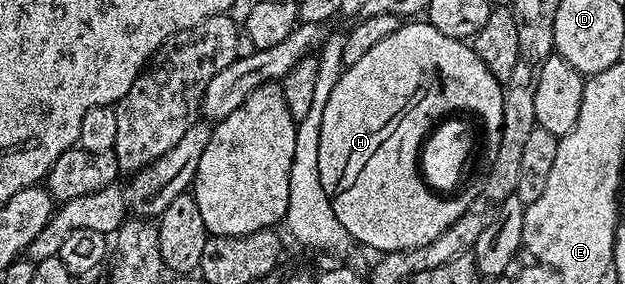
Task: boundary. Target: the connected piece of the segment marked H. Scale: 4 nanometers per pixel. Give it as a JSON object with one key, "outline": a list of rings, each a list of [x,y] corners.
{"outline":[[[425,20],[407,21],[392,36],[384,36],[384,40],[380,40],[380,44],[375,44],[369,52],[364,52],[364,56],[360,56],[360,60],[356,60],[356,64],[343,69],[336,88],[332,88],[332,96],[328,96],[328,104],[324,104],[324,120],[320,120],[320,184],[324,184],[324,192],[328,192],[328,200],[332,204],[332,212],[336,212],[336,220],[340,220],[340,224],[344,224],[344,228],[348,228],[348,232],[359,246],[370,252],[373,250],[389,252],[422,248],[424,244],[432,244],[432,240],[436,240],[436,236],[440,236],[440,232],[444,232],[444,228],[452,225],[466,211],[468,202],[465,197],[463,199],[461,196],[441,198],[428,191],[423,185],[419,185],[418,178],[415,178],[415,147],[423,132],[428,132],[431,125],[435,123],[435,119],[438,119],[443,111],[452,109],[479,111],[486,117],[488,125],[494,131],[501,131],[504,120],[503,89],[503,83],[496,81],[492,72],[488,72],[484,60],[480,60],[480,56],[476,56],[474,47],[469,41],[444,36],[444,32],[440,32],[433,24]]]}

